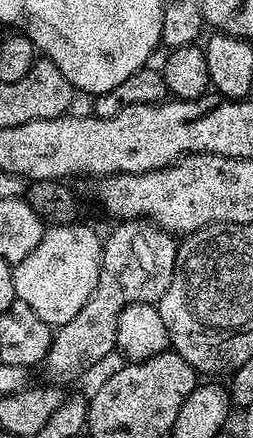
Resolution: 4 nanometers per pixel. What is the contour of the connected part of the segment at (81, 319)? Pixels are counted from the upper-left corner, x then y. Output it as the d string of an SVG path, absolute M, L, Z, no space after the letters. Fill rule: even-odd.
M143 218L121 220L114 226L117 227L109 235L105 234L103 238L102 266L99 268L98 284L91 292L90 299L75 316L71 317L71 320L56 327L53 343L43 363L43 370L53 377L50 379L54 383L66 384L65 382L71 381L72 378L79 377L84 370L99 365L109 353L114 353L117 350L117 325L123 308L136 302L155 304L161 299L163 292L167 292L167 287L171 284L171 276L175 272L177 263L178 239L168 230L163 230L160 226Z

